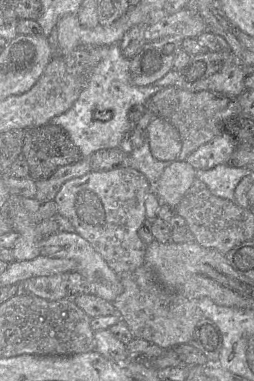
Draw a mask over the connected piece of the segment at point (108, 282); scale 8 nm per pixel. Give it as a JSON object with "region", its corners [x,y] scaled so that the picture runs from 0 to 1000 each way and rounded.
{"region":[[[220,609],[161,633],[165,672],[197,677],[287,680],[303,688],[303,711],[323,719],[358,751],[358,769],[437,795],[480,769],[472,727],[402,677],[402,672],[299,609]]]}

